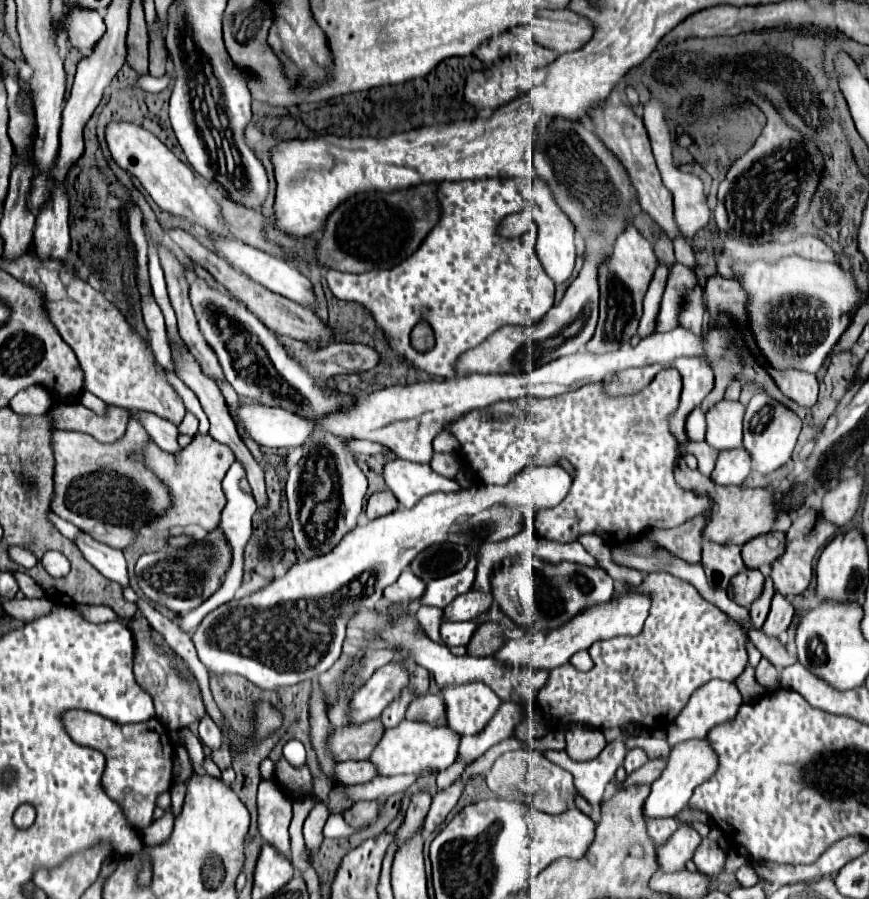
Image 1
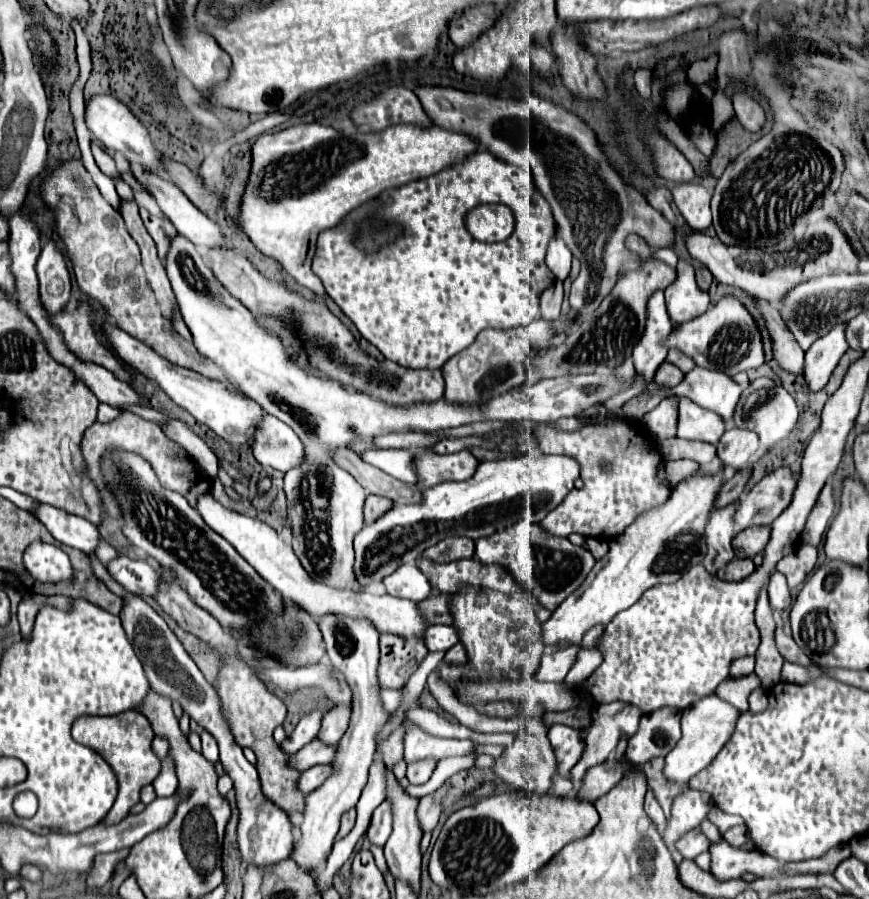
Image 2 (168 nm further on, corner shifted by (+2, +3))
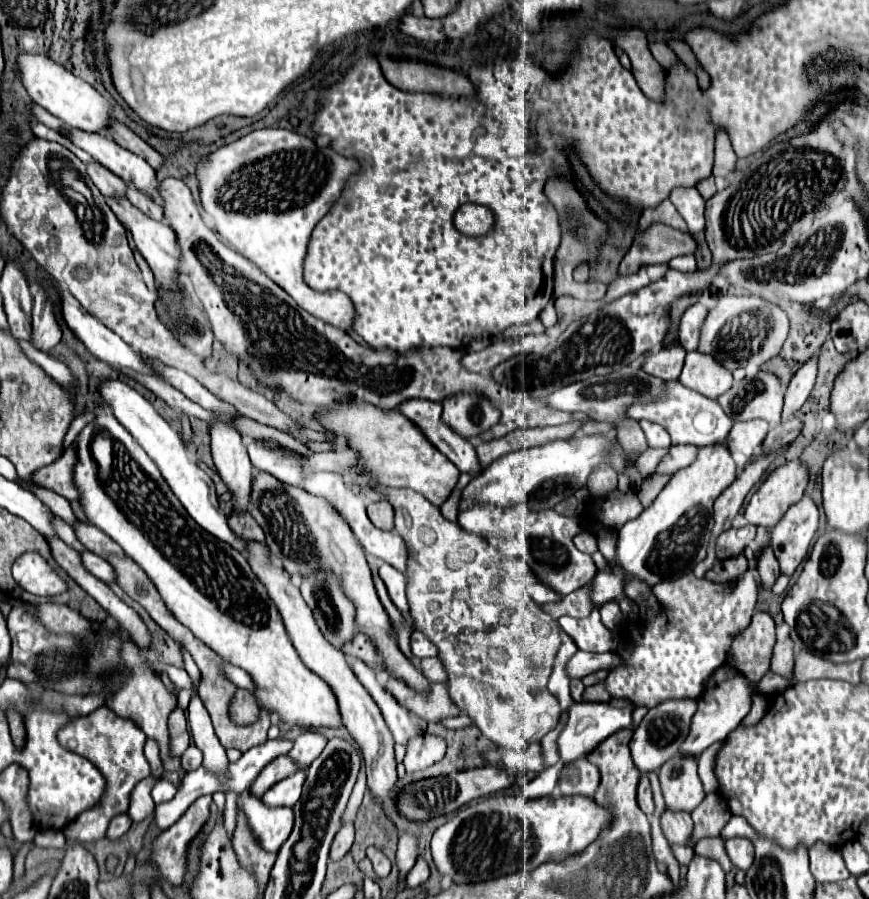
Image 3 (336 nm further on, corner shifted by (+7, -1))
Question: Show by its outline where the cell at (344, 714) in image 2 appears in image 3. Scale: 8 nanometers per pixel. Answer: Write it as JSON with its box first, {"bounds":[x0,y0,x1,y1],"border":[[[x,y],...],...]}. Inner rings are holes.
{"bounds":[287,731,327,771],"border":[[[305,731],[295,739],[293,749],[291,749],[291,753],[287,753],[287,757],[291,757],[291,761],[297,761],[299,769],[305,771],[321,755],[325,745],[327,745],[327,739],[323,735]]]}

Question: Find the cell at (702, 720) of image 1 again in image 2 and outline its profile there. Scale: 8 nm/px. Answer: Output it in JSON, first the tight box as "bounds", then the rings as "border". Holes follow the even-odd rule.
{"bounds":[716,673,760,713],"border":[[[754,673],[744,675],[744,677],[728,677],[716,687],[716,697],[732,703],[734,709],[744,713],[746,711],[746,699],[758,685],[760,685],[760,679]]]}

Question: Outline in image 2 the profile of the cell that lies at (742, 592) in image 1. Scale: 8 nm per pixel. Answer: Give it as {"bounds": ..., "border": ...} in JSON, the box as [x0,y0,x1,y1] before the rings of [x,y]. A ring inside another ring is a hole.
{"bounds":[718,559,756,581],"border":[[[734,559],[734,561],[730,561],[726,567],[722,567],[718,571],[718,577],[722,581],[742,581],[748,575],[752,575],[754,569],[756,567],[754,567],[754,563],[750,559]]]}

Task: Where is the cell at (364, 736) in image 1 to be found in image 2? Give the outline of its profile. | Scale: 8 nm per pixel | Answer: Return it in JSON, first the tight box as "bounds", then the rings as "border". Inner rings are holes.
{"bounds":[292,739,336,771],"border":[[[312,739],[298,753],[292,755],[292,765],[300,771],[306,771],[320,763],[332,763],[336,759],[336,745],[326,745],[320,739]]]}

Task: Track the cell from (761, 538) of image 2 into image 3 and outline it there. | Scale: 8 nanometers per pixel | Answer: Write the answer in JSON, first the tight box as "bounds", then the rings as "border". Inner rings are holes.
{"bounds":[717,525,755,559],"border":[[[755,525],[727,529],[717,537],[717,559],[729,559],[741,555],[747,543],[753,539],[755,539]]]}

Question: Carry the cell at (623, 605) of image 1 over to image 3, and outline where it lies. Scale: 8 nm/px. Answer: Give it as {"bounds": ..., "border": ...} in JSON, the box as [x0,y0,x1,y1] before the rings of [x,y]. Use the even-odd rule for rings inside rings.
{"bounds":[591,443,735,607],"border":[[[725,443],[699,447],[695,461],[689,467],[679,469],[667,481],[653,505],[647,507],[637,519],[627,521],[619,529],[617,557],[615,563],[609,563],[613,573],[597,573],[591,581],[593,605],[601,607],[607,601],[623,599],[625,575],[635,575],[645,583],[655,585],[659,581],[677,579],[691,571],[699,561],[703,561],[711,541],[711,529],[715,525],[713,503],[719,497],[719,493],[735,481],[735,469],[735,461]]]}

